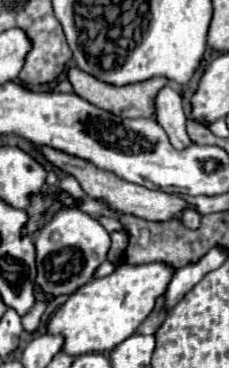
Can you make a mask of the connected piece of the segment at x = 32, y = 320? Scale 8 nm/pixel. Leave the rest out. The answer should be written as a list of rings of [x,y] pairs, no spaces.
[[[36,301],[31,310],[21,318],[24,330],[34,332],[38,328],[41,317],[44,314],[47,306],[47,301]]]

